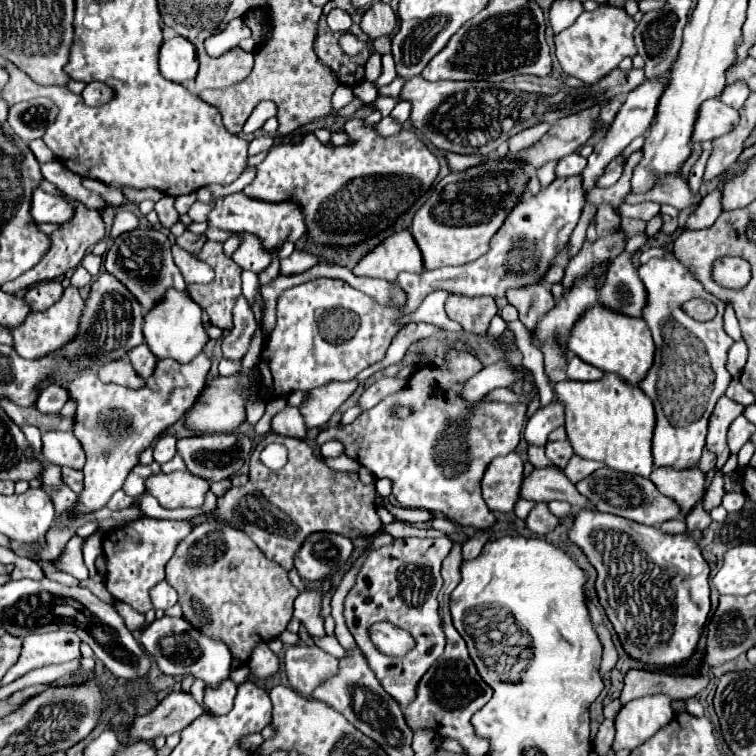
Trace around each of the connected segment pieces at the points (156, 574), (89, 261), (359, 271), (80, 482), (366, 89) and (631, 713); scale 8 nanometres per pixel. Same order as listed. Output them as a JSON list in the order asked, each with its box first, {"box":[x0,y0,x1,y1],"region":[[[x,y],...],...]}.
[{"box":[104,516,192,612],"region":[[[142,516],[132,520],[114,534],[104,534],[104,556],[106,556],[106,588],[108,592],[120,600],[130,604],[138,612],[146,612],[152,608],[150,590],[154,584],[164,580],[164,566],[172,558],[176,544],[188,536],[192,530],[190,520],[158,520]]]},{"box":[82,254,102,276],"region":[[[86,254],[86,256],[84,256],[84,260],[82,260],[82,266],[84,266],[92,276],[96,276],[96,274],[98,274],[98,270],[100,270],[100,262],[102,262],[102,258],[100,258],[100,256]]]},{"box":[356,230,422,280],"region":[[[408,230],[394,232],[372,248],[356,266],[356,276],[372,276],[384,280],[396,280],[400,272],[422,272],[420,250]]]},{"box":[62,468,84,494],"region":[[[62,468],[62,478],[68,484],[68,488],[76,494],[80,494],[84,490],[84,476],[82,470],[74,470],[74,468]]]},{"box":[354,81,378,104],"region":[[[362,81],[354,88],[354,96],[361,99],[365,104],[370,104],[378,98],[378,89],[372,82]]]},{"box":[612,696,674,752],"region":[[[644,696],[628,702],[616,716],[616,738],[612,750],[618,752],[622,748],[634,750],[636,746],[650,740],[660,728],[664,728],[674,712],[670,708],[672,698],[668,696]]]}]

